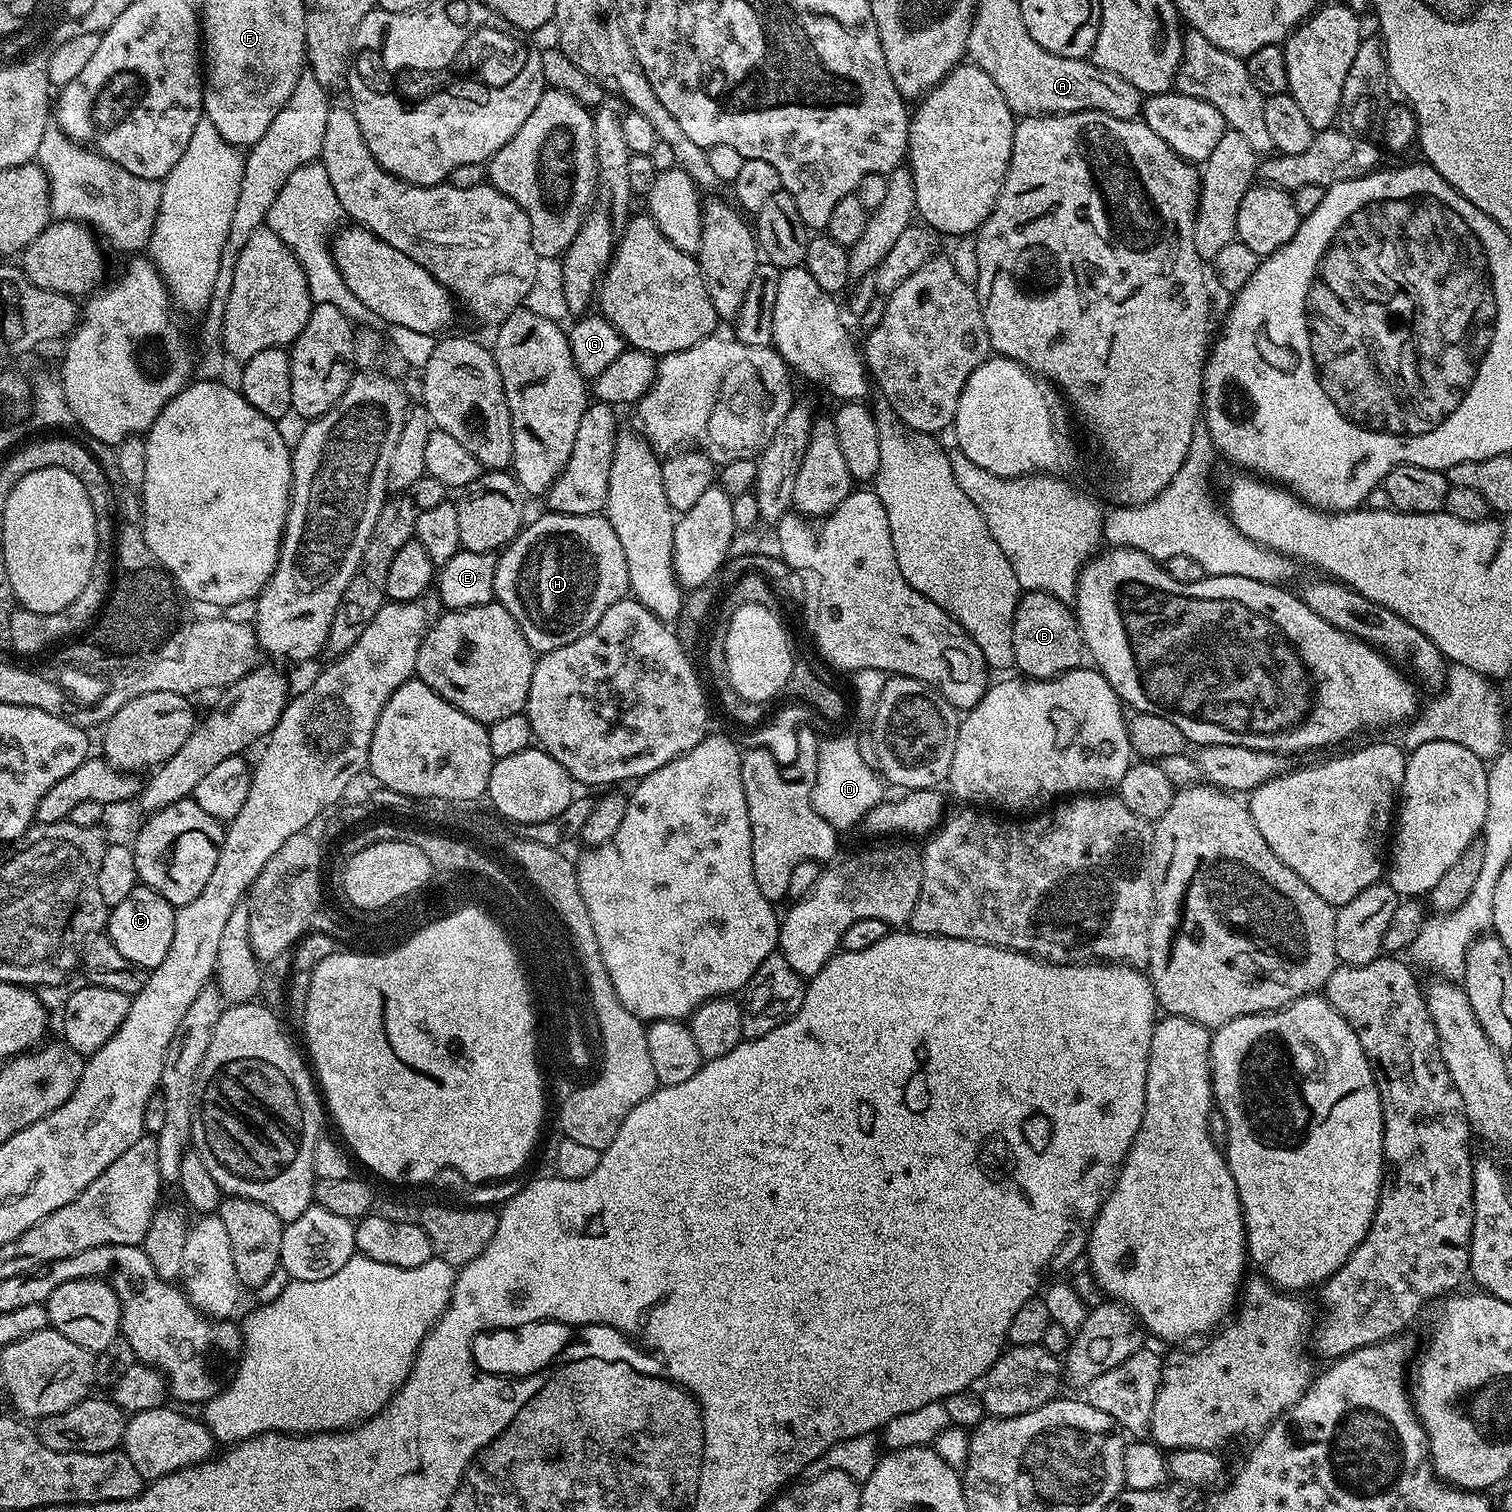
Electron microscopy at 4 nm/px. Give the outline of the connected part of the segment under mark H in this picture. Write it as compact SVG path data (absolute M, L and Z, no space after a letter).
M549 511L547 515L538 517L533 524L531 522L525 523L515 540L499 553L494 574L494 586L492 587L495 599L506 610L510 610L510 614L520 624L522 634L526 634L526 642L530 642L533 652L537 654L558 650L558 646L566 646L566 642L574 642L578 638L582 638L582 634L591 630L598 622L598 618L602 618L602 614L606 614L606 610L610 610L610 606L614 606L614 602L625 599L630 592L628 571L626 570L626 553L622 551L622 542L618 542L618 534L614 534L614 526L610 526L607 515L567 516L561 512L553 511Z

